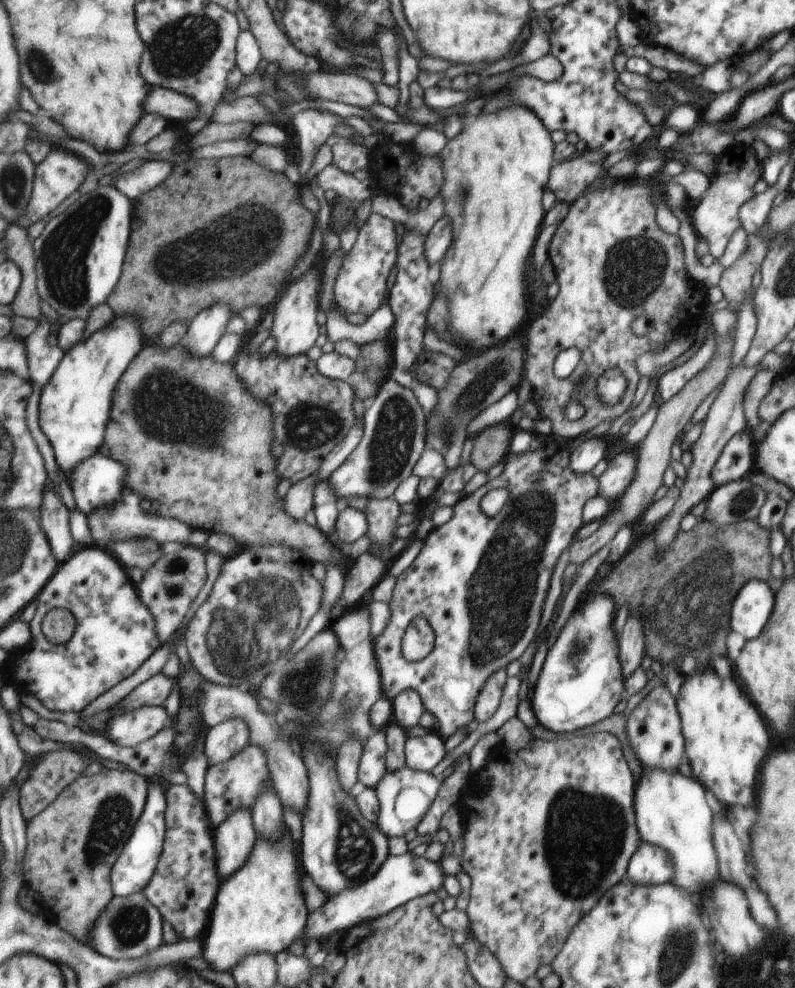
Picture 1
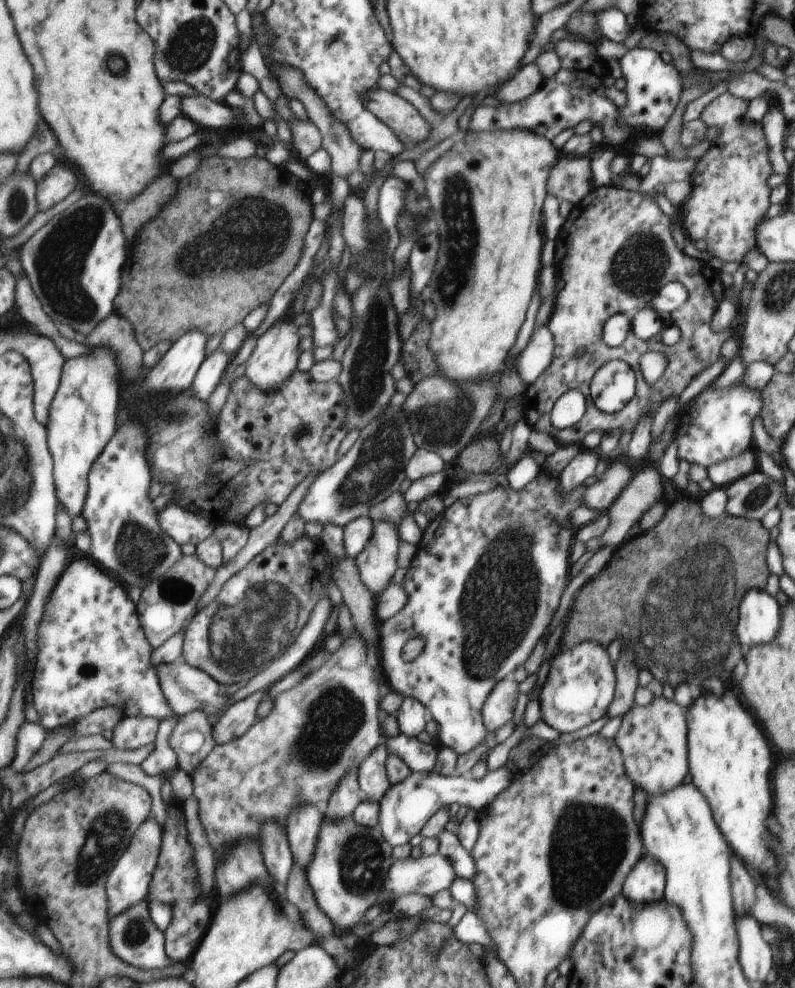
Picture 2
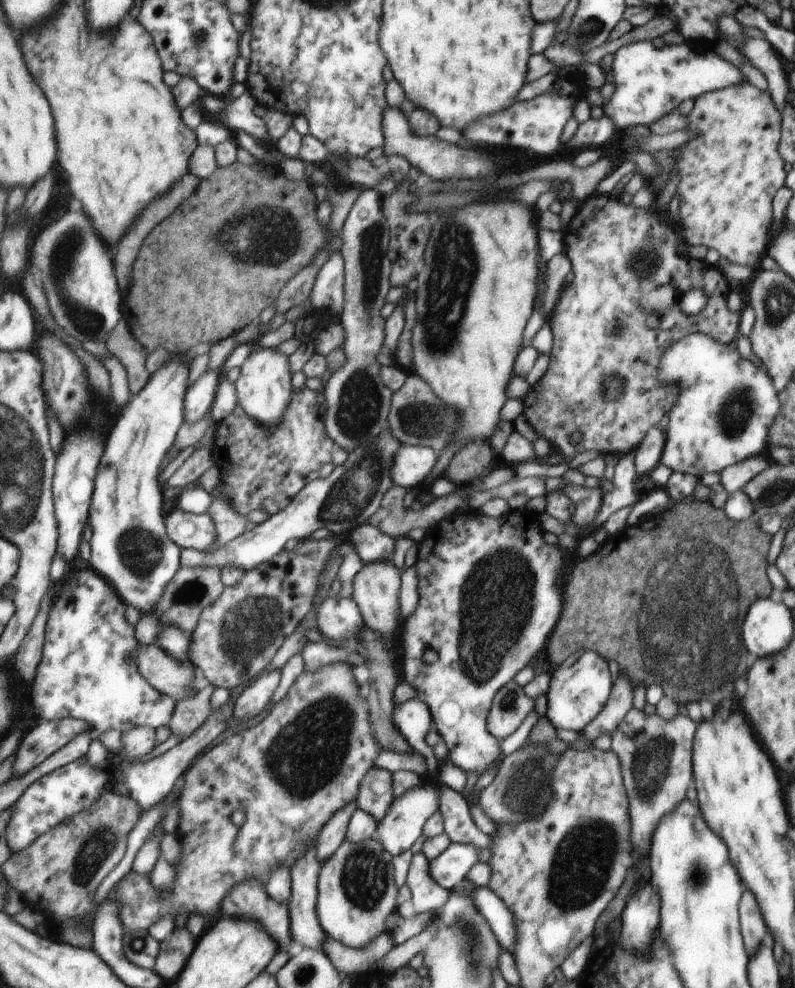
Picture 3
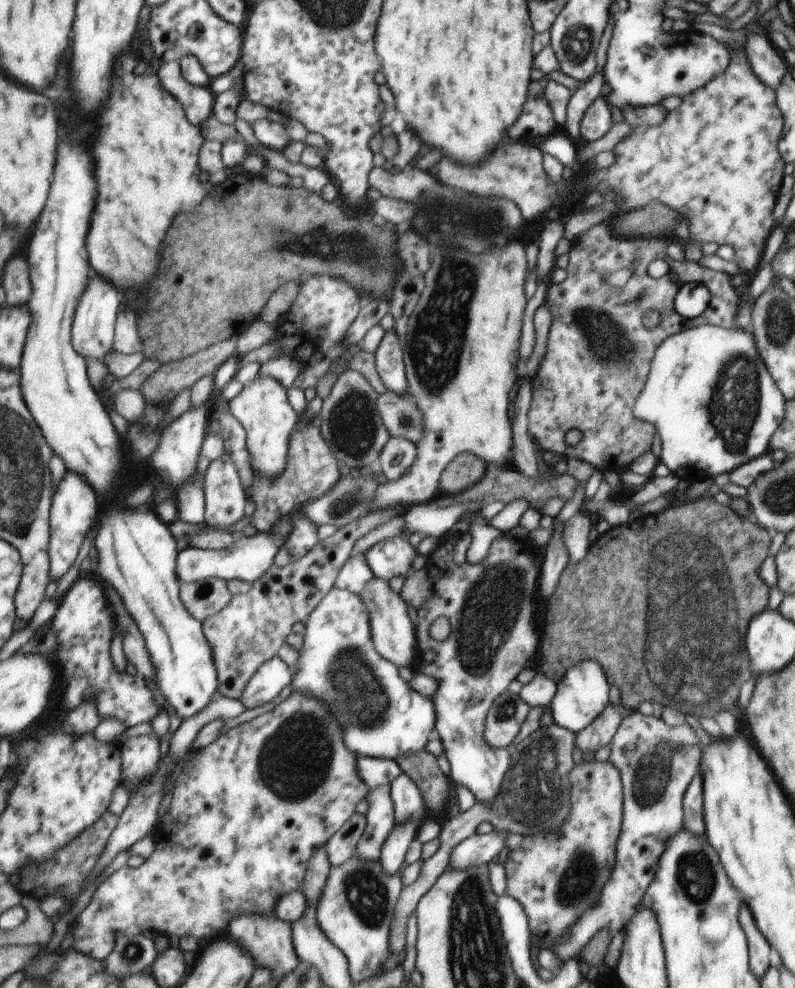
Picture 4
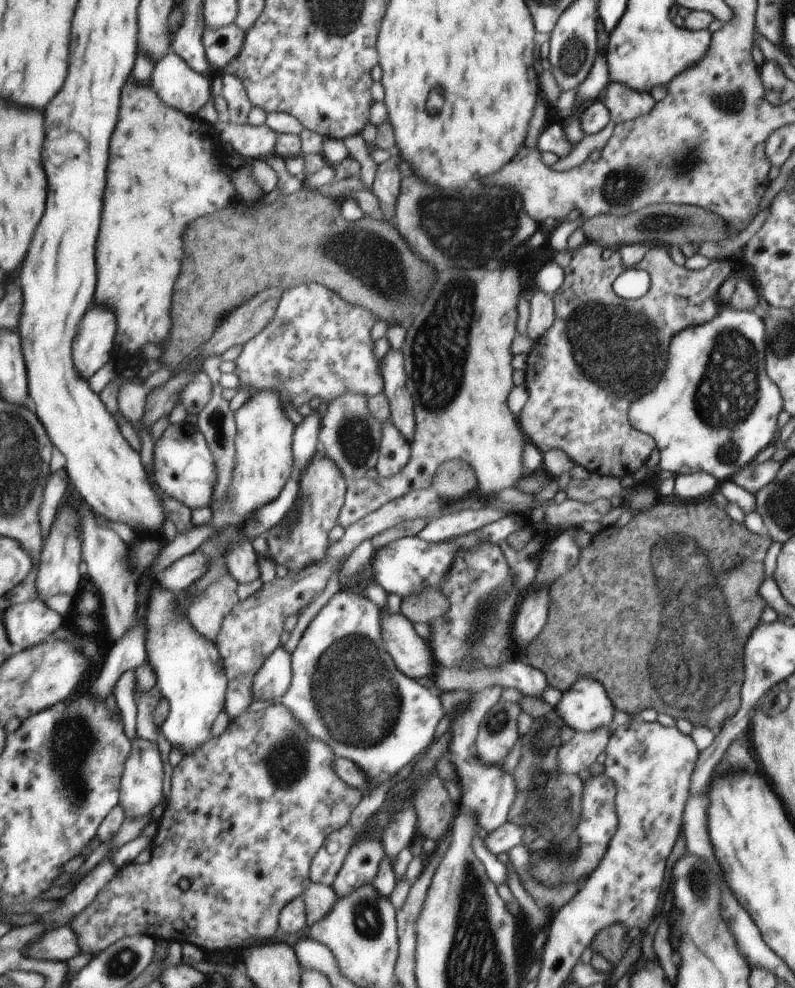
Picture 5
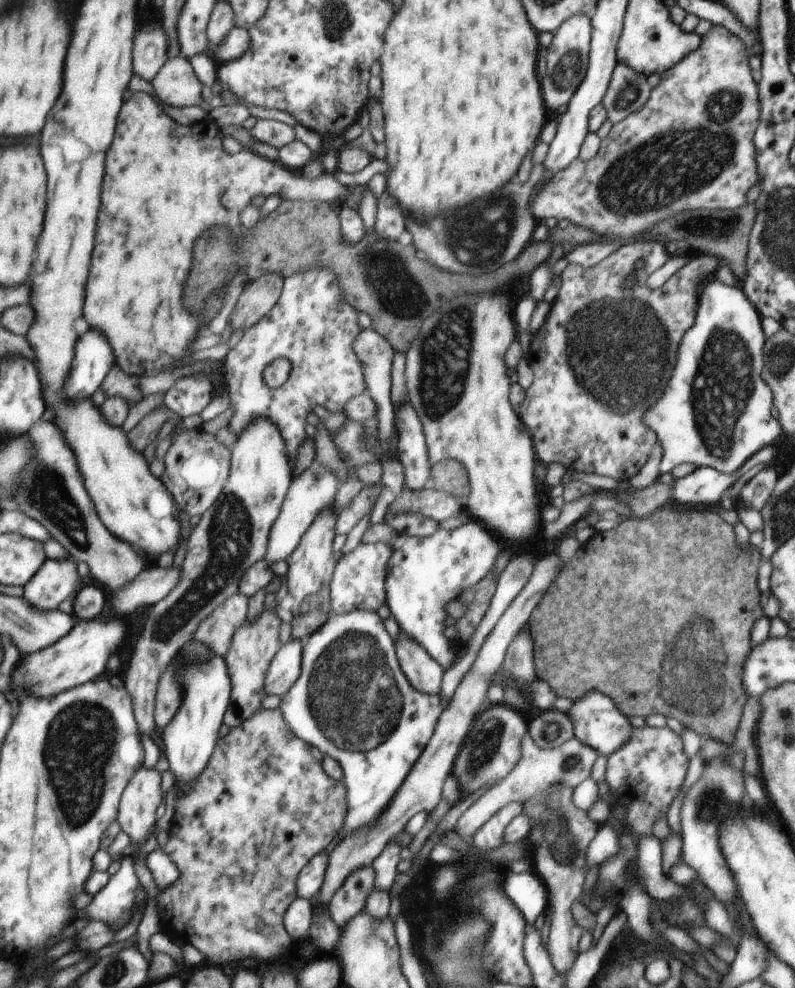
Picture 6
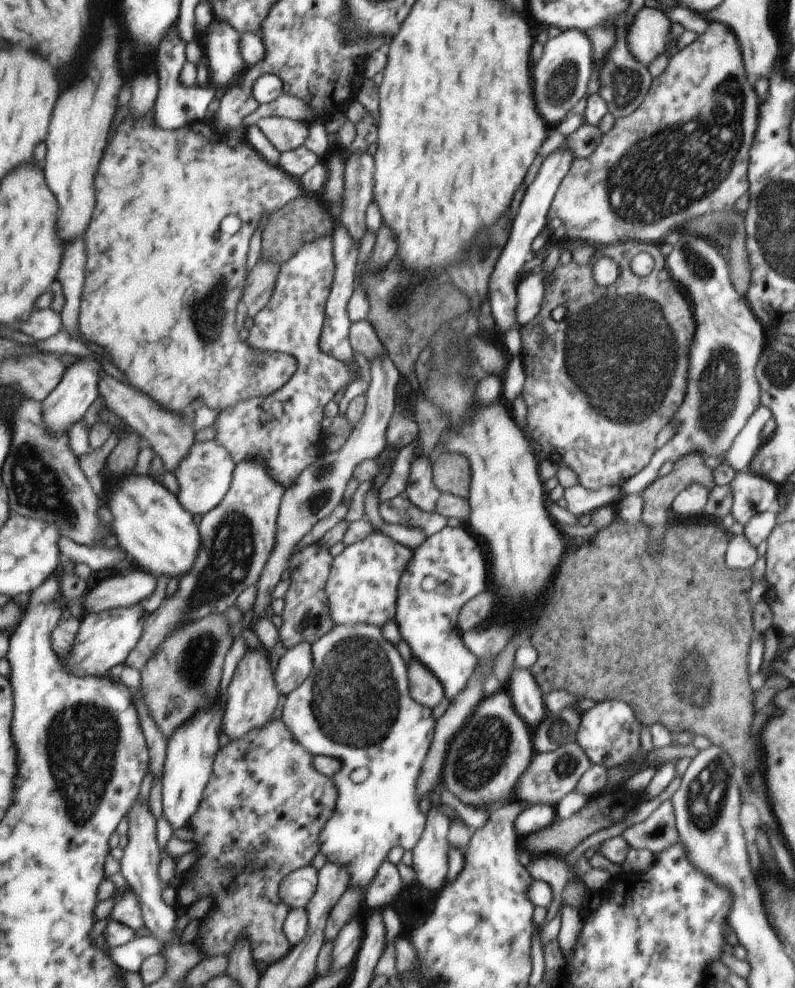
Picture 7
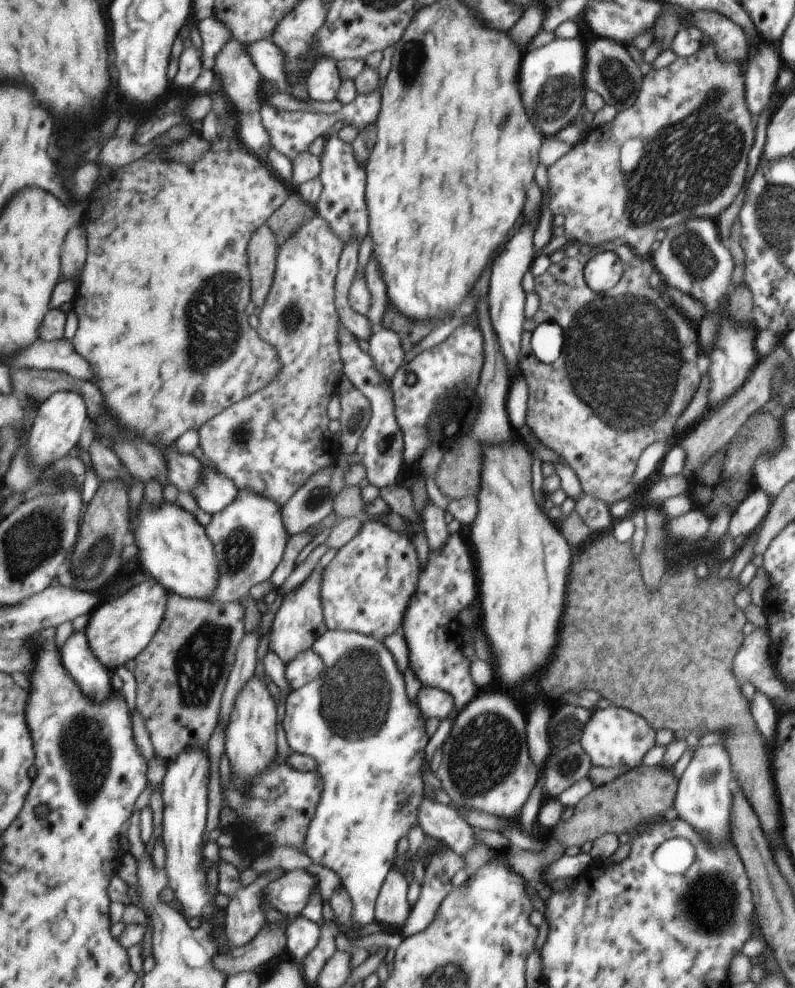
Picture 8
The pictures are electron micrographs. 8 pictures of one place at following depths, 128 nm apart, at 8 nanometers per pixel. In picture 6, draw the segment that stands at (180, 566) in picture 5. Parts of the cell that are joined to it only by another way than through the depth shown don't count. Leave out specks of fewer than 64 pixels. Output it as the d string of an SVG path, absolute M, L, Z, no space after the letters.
M150 568L144 570L126 588L114 592L112 606L120 616L134 616L140 608L162 602L174 588L178 587L183 576L183 568Z

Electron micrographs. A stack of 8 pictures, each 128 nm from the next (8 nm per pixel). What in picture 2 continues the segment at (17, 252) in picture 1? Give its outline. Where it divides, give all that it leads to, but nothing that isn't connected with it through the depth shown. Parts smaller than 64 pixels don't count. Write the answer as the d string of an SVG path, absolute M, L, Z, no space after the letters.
M25 271L20 274L16 308L23 319L38 328L40 334L54 338L58 342L58 348L66 354L66 358L78 358L78 356L92 352L90 346L76 341L72 342L72 340L64 338L62 332L58 332L58 324L46 312L42 300L34 290L30 274Z

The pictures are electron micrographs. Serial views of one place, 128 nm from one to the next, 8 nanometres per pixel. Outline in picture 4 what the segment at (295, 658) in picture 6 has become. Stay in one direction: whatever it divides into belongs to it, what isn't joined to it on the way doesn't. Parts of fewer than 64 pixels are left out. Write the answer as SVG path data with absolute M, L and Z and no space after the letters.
M277 656L274 660L264 664L256 673L247 686L247 692L244 694L242 702L248 709L270 704L292 684L292 680L295 679L294 674L294 668Z

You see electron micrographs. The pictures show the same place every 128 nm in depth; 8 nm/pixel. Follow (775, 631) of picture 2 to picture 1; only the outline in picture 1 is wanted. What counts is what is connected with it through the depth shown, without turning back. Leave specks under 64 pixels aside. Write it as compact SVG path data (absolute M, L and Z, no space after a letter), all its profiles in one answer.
M750 580L744 584L735 604L732 604L732 630L746 640L758 638L774 608L774 594L764 580Z

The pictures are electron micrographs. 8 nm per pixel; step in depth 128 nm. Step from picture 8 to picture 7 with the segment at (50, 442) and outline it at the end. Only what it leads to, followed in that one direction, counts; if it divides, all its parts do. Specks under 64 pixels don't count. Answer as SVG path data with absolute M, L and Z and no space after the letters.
M84 357L81 362L69 368L60 386L50 394L50 398L43 403L44 419L48 422L48 428L54 434L64 434L70 436L72 428L86 418L86 414L90 412L92 404L100 398L100 374L102 374L102 364L94 358Z

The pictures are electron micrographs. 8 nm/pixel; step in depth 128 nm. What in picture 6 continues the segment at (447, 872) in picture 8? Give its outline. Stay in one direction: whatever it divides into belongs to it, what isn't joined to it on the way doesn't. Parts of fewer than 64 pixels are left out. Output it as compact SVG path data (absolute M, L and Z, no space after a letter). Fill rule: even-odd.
M544 556L542 560L536 562L536 568L534 568L528 584L522 588L520 596L510 604L508 618L504 616L498 622L498 624L502 624L502 630L494 628L488 634L486 640L484 640L472 667L464 674L462 682L456 688L454 697L444 708L442 718L440 718L438 727L430 738L426 749L414 764L412 771L406 776L406 780L404 780L402 787L398 790L396 796L394 796L390 806L378 818L376 823L368 825L364 829L353 833L353 836L345 838L334 849L333 853L330 854L331 862L327 878L321 894L318 896L319 904L322 907L325 905L329 906L332 903L336 894L346 885L346 882L352 877L353 873L360 871L360 868L364 868L364 866L371 866L388 842L404 830L407 823L415 814L421 811L426 811L429 814L438 806L441 801L445 781L451 774L460 746L466 734L468 734L468 730L470 730L472 718L481 713L480 708L482 708L484 701L487 700L488 688L495 680L497 673L502 670L502 662L506 659L507 648L511 647L511 643L521 632L521 629L528 625L530 616L532 616L532 610L542 600L542 596L544 596L546 588L550 586L550 582L558 576L558 570L560 570L558 556ZM506 628L508 628L508 638L504 634Z

